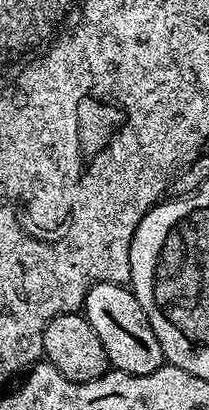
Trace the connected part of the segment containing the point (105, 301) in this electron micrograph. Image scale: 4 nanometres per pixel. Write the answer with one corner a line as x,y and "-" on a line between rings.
103,281
92,285
87,292
85,316
88,323
97,331
101,347
105,347
108,366
120,373
149,375
164,365
161,343
153,335
153,327
141,307
141,303
127,285
115,285
112,281

